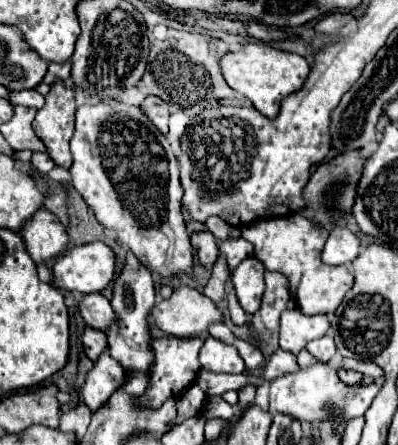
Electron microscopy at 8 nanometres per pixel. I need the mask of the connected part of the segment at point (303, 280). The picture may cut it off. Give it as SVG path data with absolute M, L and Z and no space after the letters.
M299 214L257 220L241 228L241 236L253 244L253 255L267 270L281 272L289 280L289 290L297 308L309 316L335 312L343 296L353 288L353 274L347 266L327 266L321 262L321 250L329 232L325 228L315 228Z

